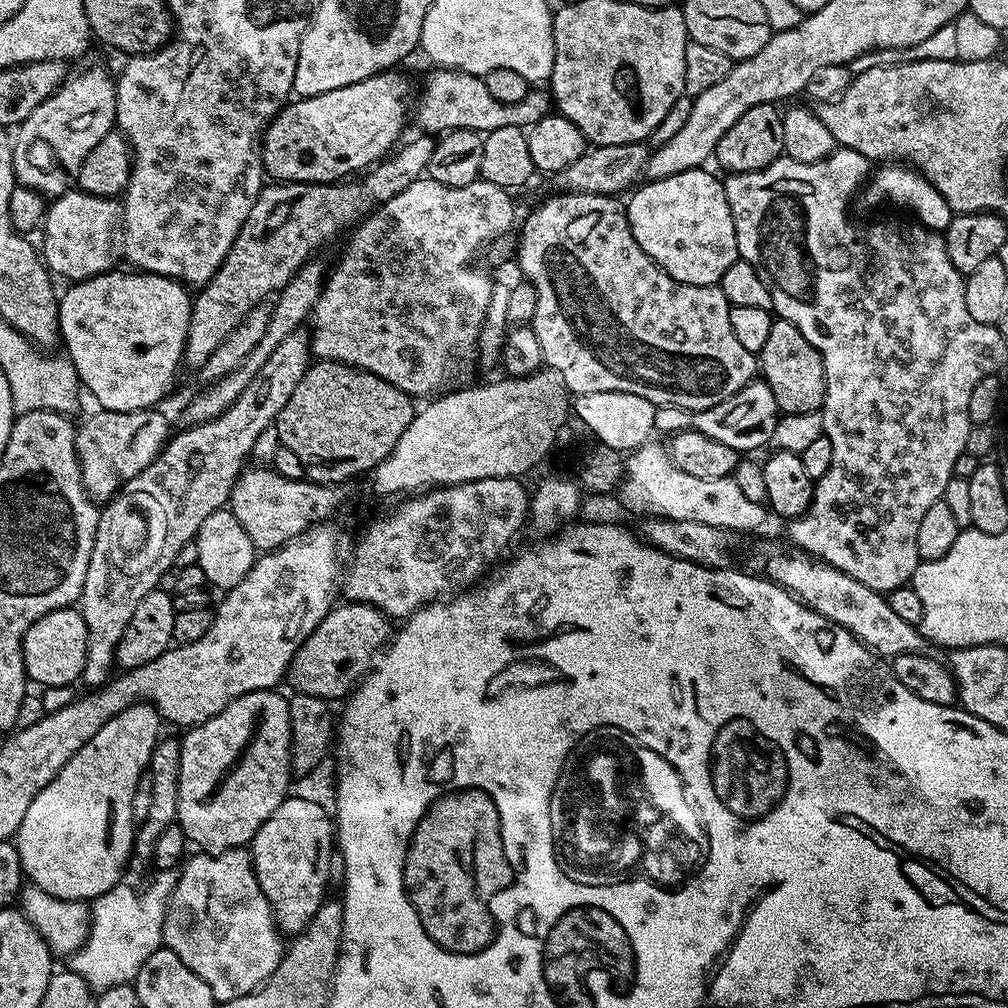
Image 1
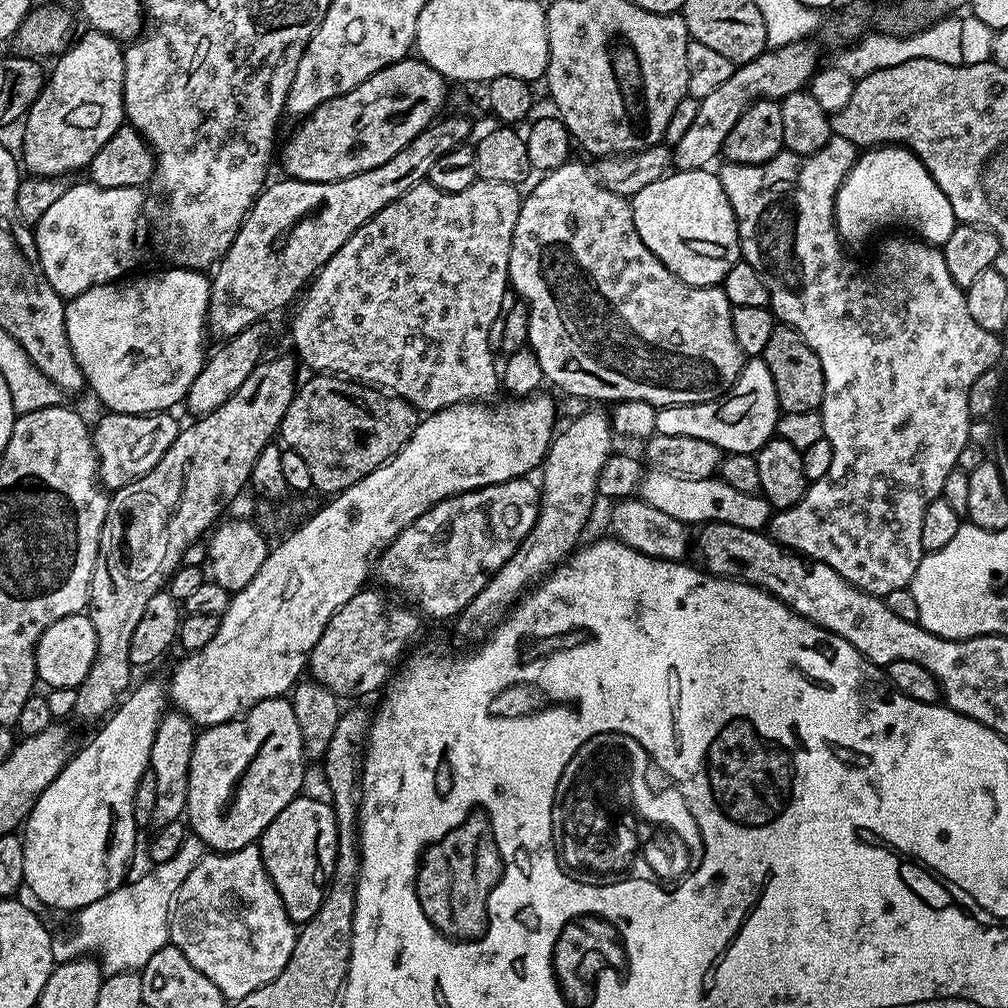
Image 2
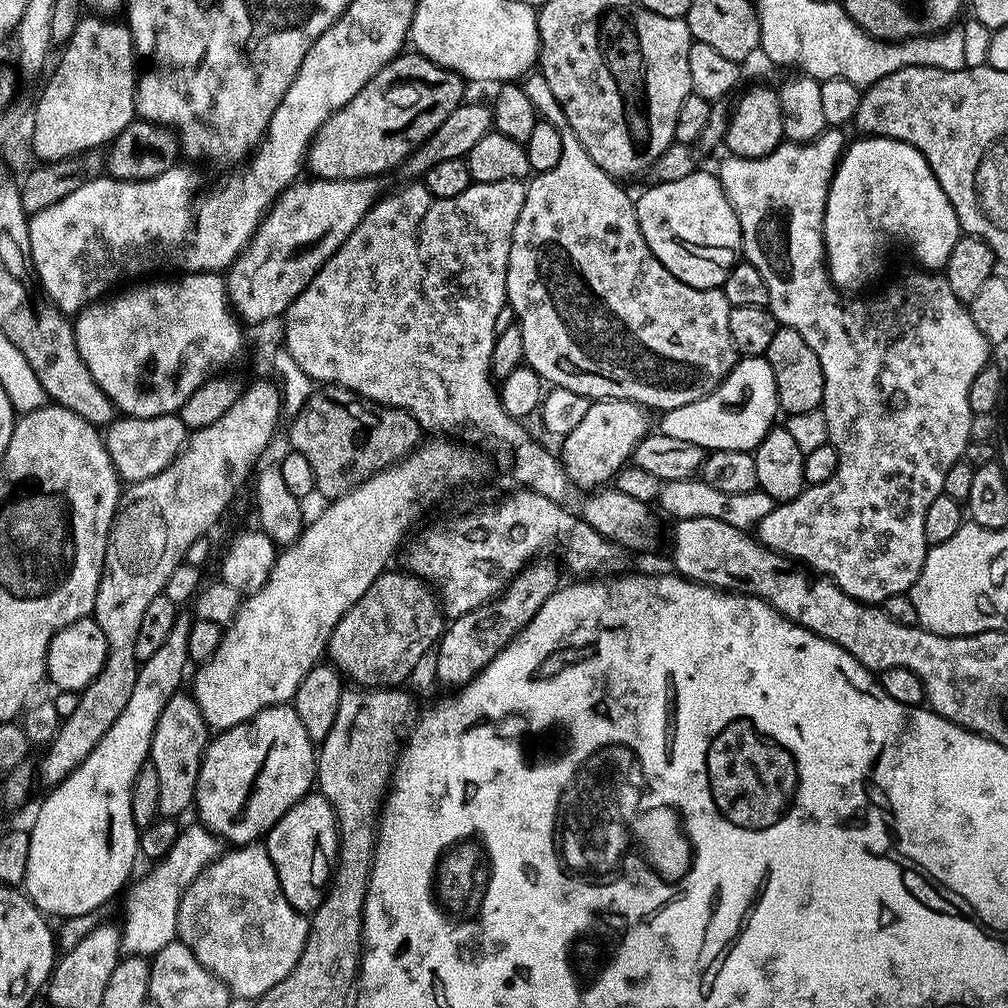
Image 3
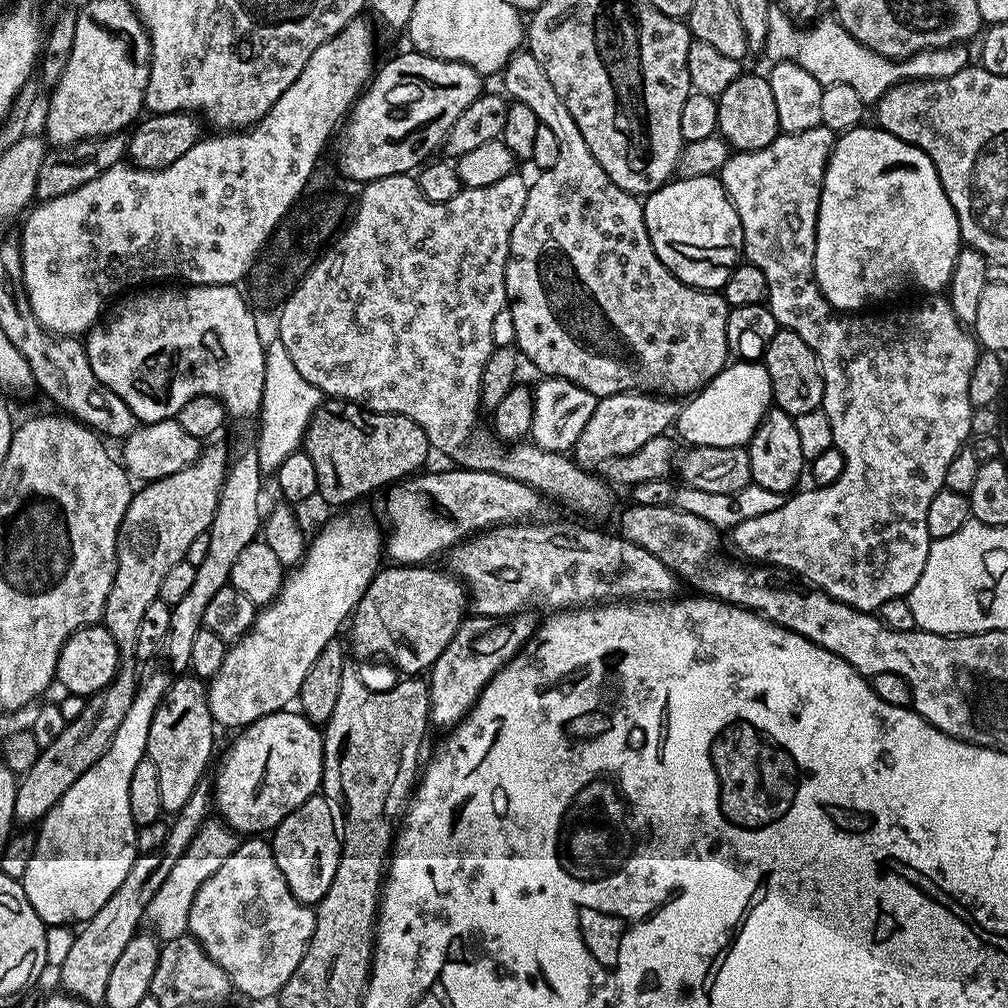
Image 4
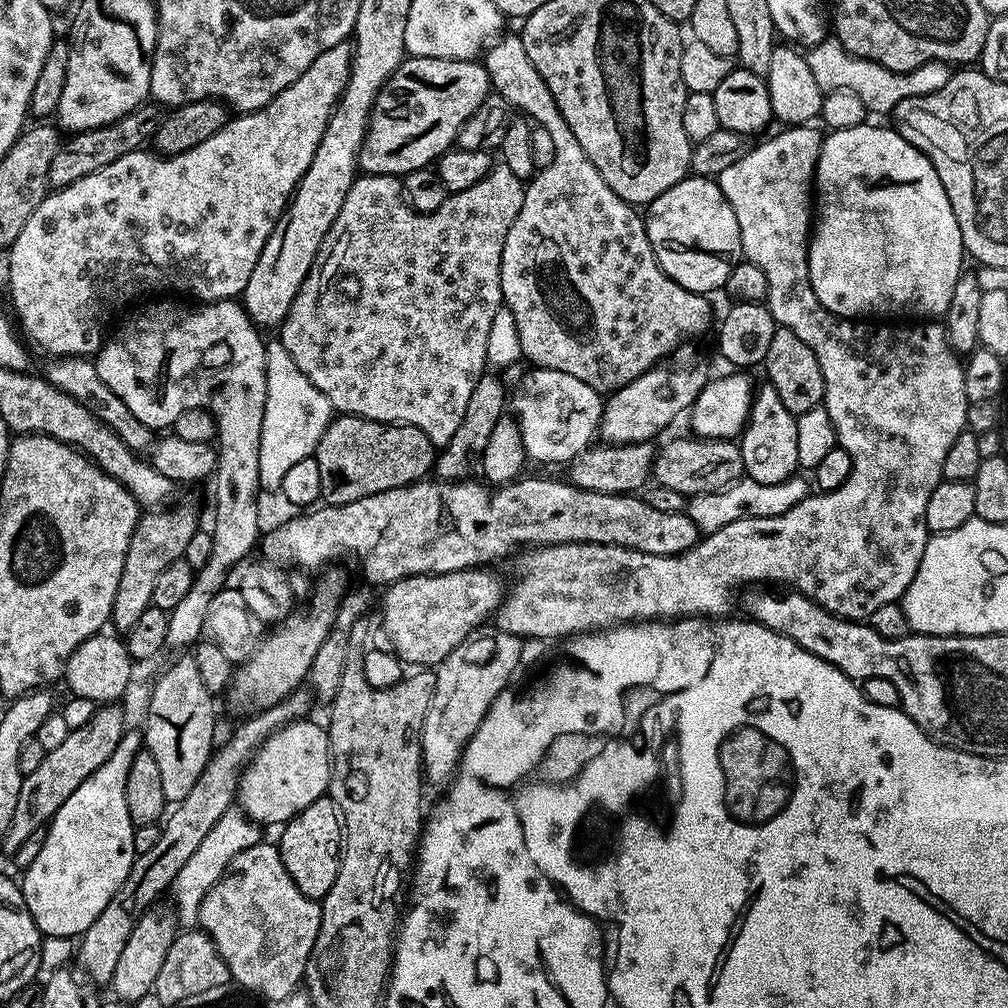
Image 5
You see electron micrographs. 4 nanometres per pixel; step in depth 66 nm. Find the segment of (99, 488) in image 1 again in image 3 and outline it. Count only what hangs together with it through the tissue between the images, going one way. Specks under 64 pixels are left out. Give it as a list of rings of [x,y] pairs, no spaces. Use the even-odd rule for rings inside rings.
[[[176,414],[151,416],[150,418],[124,416],[107,425],[104,445],[108,448],[108,453],[121,481],[135,482],[166,470],[166,466],[170,466],[170,462],[174,462],[176,455],[184,449],[184,441],[189,435],[189,429],[184,427],[184,423]]]

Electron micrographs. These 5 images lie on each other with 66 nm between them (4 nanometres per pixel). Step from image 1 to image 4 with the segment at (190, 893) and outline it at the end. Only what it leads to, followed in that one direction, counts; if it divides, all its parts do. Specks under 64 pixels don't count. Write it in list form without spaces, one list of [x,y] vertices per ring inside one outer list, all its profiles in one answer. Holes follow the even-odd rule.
[[[248,838],[198,886],[190,906],[188,932],[230,978],[237,993],[252,1000],[275,997],[290,982],[314,934],[315,911],[298,902],[278,870],[271,843]]]

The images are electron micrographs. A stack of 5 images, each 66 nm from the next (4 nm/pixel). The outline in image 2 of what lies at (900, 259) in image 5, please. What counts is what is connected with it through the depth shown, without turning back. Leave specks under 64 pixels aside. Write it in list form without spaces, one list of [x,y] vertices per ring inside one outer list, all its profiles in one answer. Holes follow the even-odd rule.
[[[877,146],[857,155],[850,174],[846,174],[836,195],[834,214],[836,232],[845,245],[860,244],[863,240],[870,239],[879,228],[888,228],[891,224],[905,224],[909,228],[907,231],[915,234],[925,244],[942,246],[950,238],[950,234],[954,234],[958,223],[954,210],[950,210],[946,194],[938,190],[938,182],[934,182],[924,163],[913,152],[899,146]]]

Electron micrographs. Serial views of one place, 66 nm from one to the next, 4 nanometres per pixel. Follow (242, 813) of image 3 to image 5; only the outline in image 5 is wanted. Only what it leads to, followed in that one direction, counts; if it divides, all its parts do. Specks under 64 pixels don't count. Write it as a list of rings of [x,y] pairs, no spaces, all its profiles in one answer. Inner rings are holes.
[[[301,718],[271,732],[264,744],[252,757],[247,768],[240,776],[238,807],[249,820],[261,825],[277,824],[283,826],[298,815],[310,802],[322,798],[328,791],[332,777],[332,755],[328,741],[328,729],[323,723],[315,724],[312,718]]]

